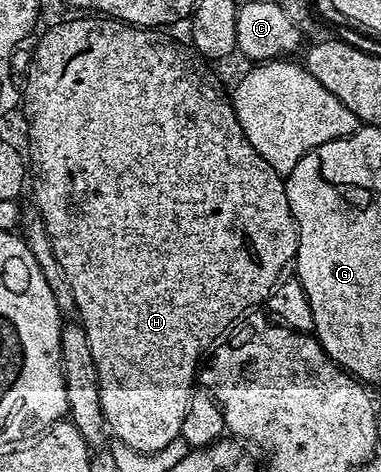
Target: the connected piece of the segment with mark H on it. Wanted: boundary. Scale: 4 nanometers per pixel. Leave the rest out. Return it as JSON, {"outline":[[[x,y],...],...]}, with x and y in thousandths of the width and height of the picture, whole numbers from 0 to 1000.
{"outline":[[[199,36],[210,38],[157,47],[108,76],[84,114],[73,184],[58,191],[63,233],[73,239],[73,292],[84,299],[79,360],[94,367],[89,436],[121,475],[142,542],[152,542],[152,559],[163,559],[178,623],[199,638],[199,657],[210,663],[205,682],[220,693],[236,748],[255,775],[268,873],[291,926],[297,919],[304,936],[325,936],[375,962],[415,958],[415,949],[436,949],[446,932],[472,926],[478,890],[488,890],[488,864],[501,856],[509,833],[504,809],[509,818],[530,761],[622,674],[680,650],[722,617],[748,578],[745,561],[774,549],[777,470],[766,464],[761,432],[751,424],[745,377],[727,360],[709,356],[688,331],[677,331],[667,305],[646,297],[635,263],[625,263],[625,246],[591,184],[567,191],[556,157],[546,157],[546,148],[535,148],[535,140],[525,140],[525,131],[514,131],[493,106],[472,106],[472,97],[441,72],[407,95],[402,72],[325,64],[325,53],[299,38]]]}

